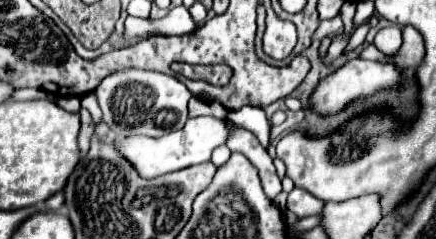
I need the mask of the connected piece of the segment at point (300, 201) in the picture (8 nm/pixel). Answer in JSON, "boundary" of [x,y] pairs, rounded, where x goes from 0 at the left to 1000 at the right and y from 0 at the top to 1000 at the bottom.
{"boundary":[[[672,791],[663,808],[663,833],[658,833],[658,874],[667,891],[677,891],[681,908],[709,908],[709,900],[722,900],[732,883],[741,883],[741,841],[718,824],[713,808],[695,799],[695,791]]]}

